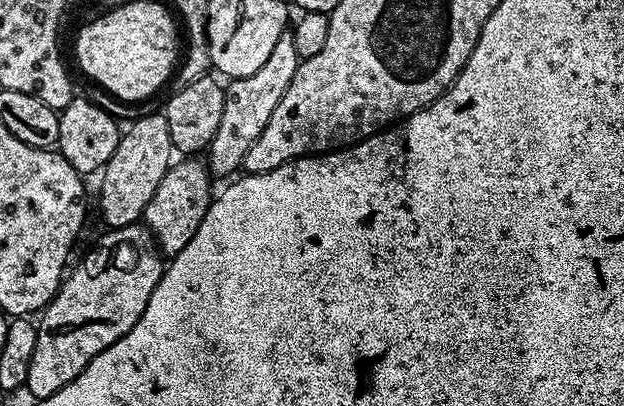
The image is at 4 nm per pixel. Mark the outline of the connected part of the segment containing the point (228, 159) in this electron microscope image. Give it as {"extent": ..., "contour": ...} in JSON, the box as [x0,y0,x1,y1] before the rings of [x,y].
{"extent":[208,30,299,177],"contour":[[[288,30],[276,42],[272,54],[268,54],[264,66],[256,70],[256,74],[248,74],[239,80],[230,80],[225,85],[224,114],[220,114],[220,130],[216,130],[216,138],[208,149],[208,167],[215,177],[233,177],[237,168],[241,169],[246,163],[248,150],[252,150],[252,142],[264,134],[264,126],[272,118],[272,110],[280,106],[280,98],[288,90],[292,78],[298,72],[299,58],[294,45],[294,33]]]}

